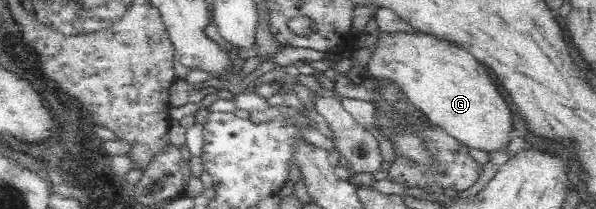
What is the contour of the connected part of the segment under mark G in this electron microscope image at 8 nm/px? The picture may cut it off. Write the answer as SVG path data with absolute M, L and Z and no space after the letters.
M406 32L384 33L380 36L378 44L374 44L374 56L367 67L369 73L375 78L384 78L398 85L401 92L409 101L420 109L429 121L444 129L452 138L461 142L465 147L478 148L490 154L494 151L505 150L511 142L513 131L512 111L504 97L496 88L494 82L484 66L476 62L466 50L460 50L452 43L436 38L429 34L406 34Z

